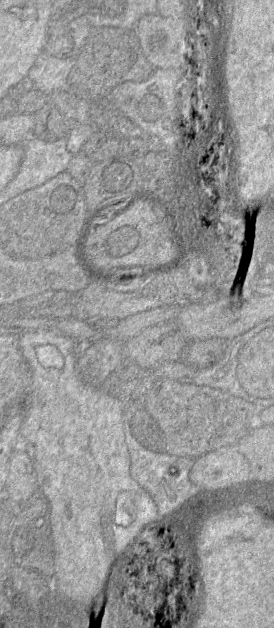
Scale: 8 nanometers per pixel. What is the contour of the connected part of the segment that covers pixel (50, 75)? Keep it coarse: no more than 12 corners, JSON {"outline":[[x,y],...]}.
{"outline":[[41,53],[28,72],[47,96],[68,91],[75,56]]}

